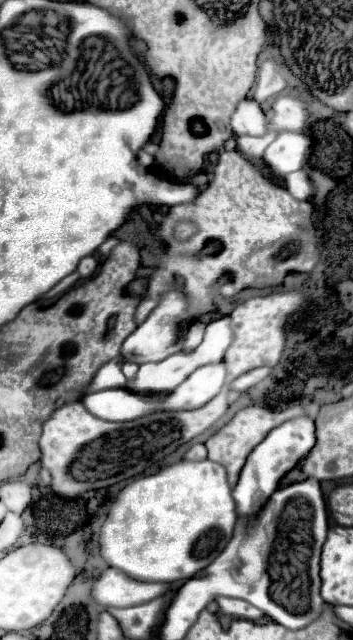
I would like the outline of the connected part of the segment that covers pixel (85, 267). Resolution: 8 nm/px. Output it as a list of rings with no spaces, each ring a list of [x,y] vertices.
[[[87,256],[87,258],[83,258],[81,262],[79,262],[79,266],[77,266],[77,272],[83,276],[83,278],[87,278],[87,276],[91,276],[93,274],[93,270],[97,268],[97,260],[93,258],[93,256]]]

